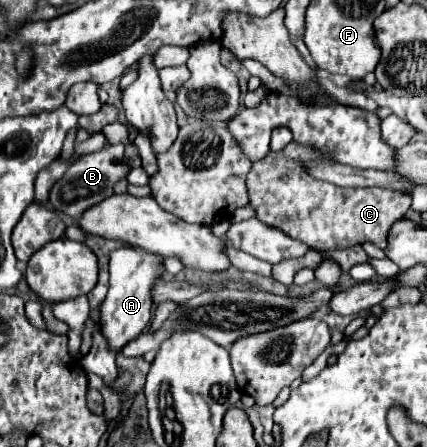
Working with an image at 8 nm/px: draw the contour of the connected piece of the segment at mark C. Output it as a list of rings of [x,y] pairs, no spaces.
[[[292,141],[286,149],[278,153],[270,151],[258,165],[252,165],[248,173],[248,193],[256,217],[316,251],[348,249],[364,241],[372,241],[376,247],[384,249],[390,227],[410,209],[410,199],[388,187],[350,189],[310,179],[310,175],[302,171],[306,159],[322,159],[322,155],[314,155],[312,147],[302,147]]]

